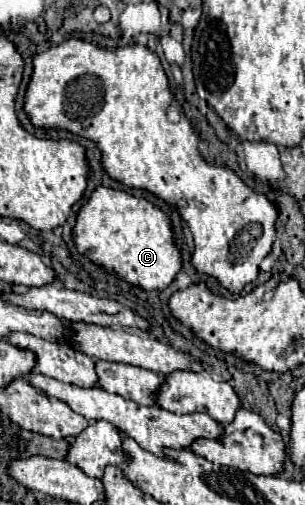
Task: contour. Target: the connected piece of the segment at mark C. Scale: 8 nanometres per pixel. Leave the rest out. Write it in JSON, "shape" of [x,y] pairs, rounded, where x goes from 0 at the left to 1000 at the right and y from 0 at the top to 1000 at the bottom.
{"shape":[[[325,366],[305,378],[305,386],[292,390],[292,398],[266,410],[239,465],[246,465],[246,485],[252,485],[259,501],[279,501],[305,521],[338,525],[357,537],[377,537],[390,549],[416,552],[436,564],[456,564],[475,576],[541,572],[548,564],[567,560],[580,541],[600,533],[593,493],[574,485],[554,426],[528,410],[502,406],[495,398],[482,398],[469,390],[443,390],[397,374],[364,374],[364,370]]]}

